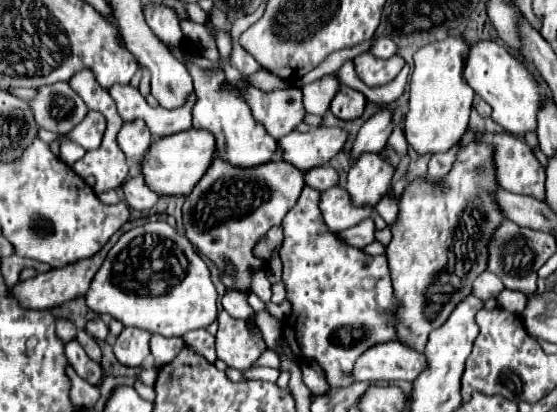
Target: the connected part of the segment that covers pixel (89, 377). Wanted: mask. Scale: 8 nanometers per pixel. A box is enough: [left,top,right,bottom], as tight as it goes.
[65,339,101,385]

